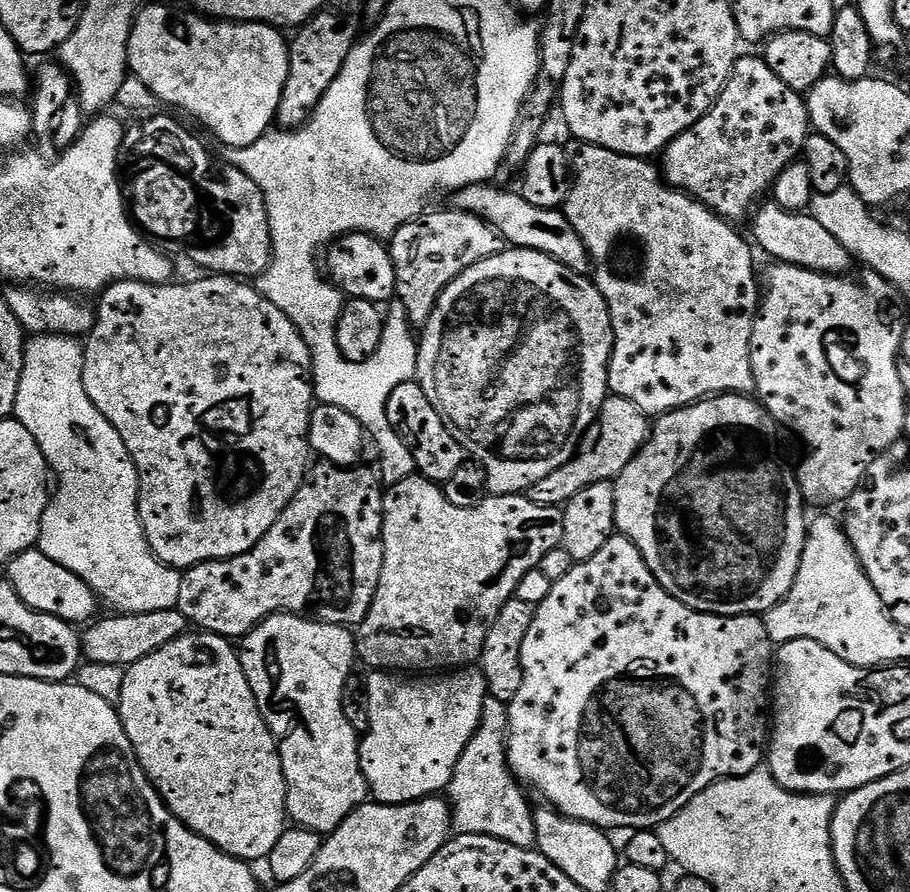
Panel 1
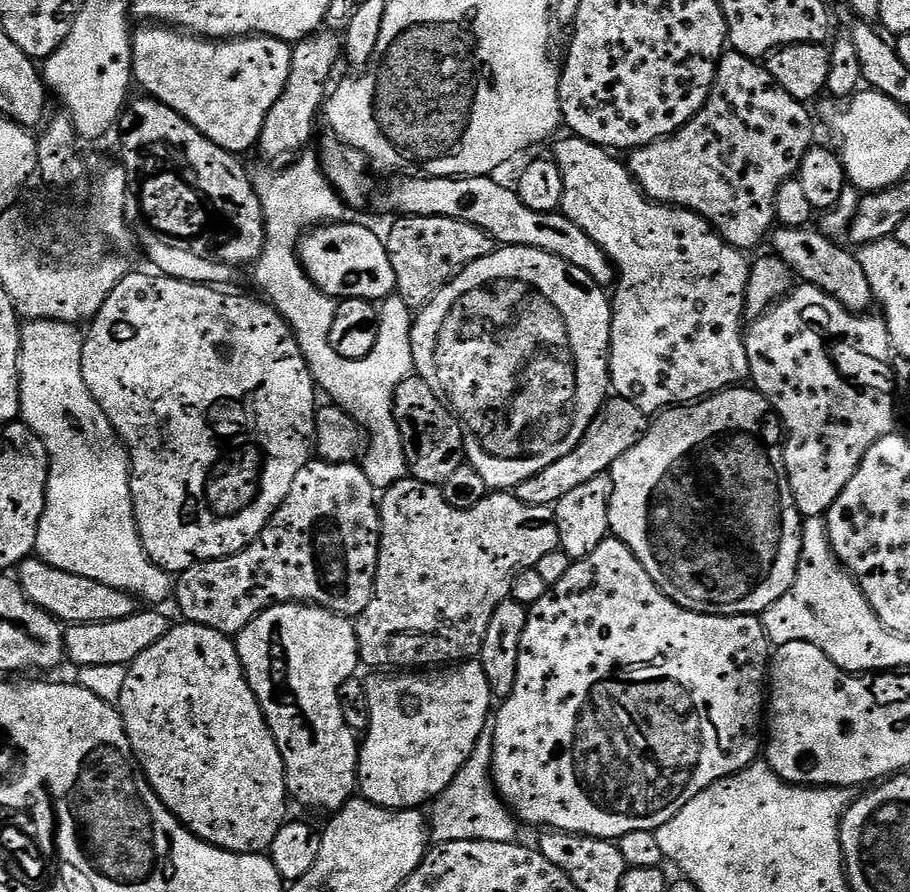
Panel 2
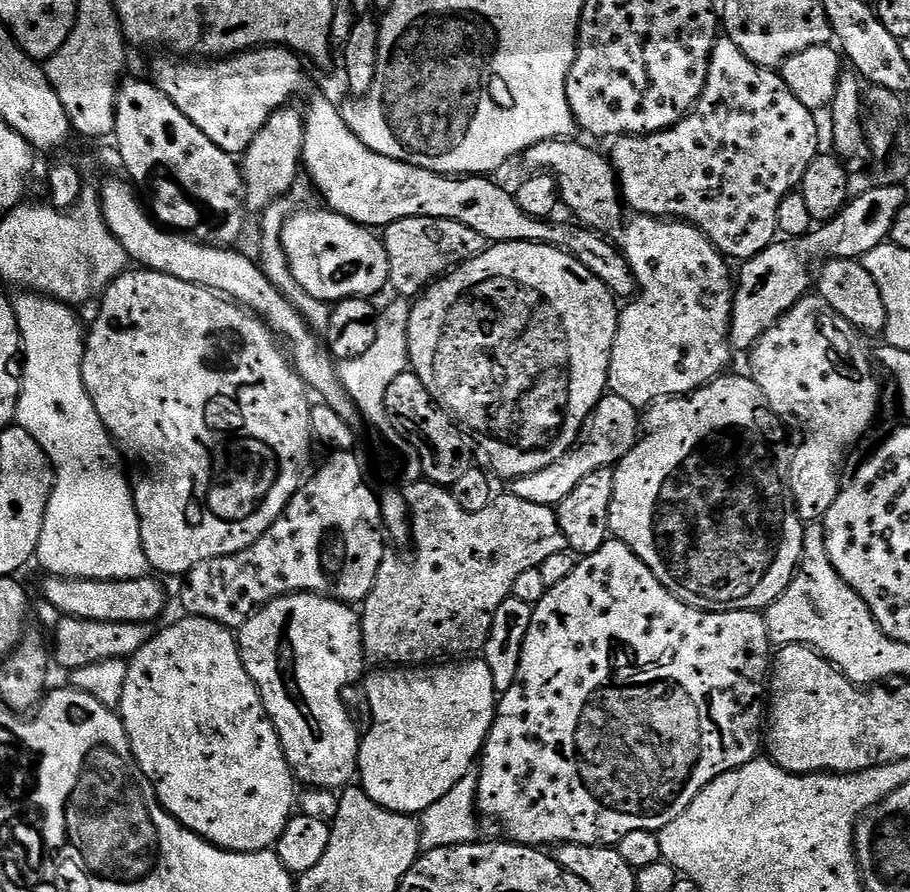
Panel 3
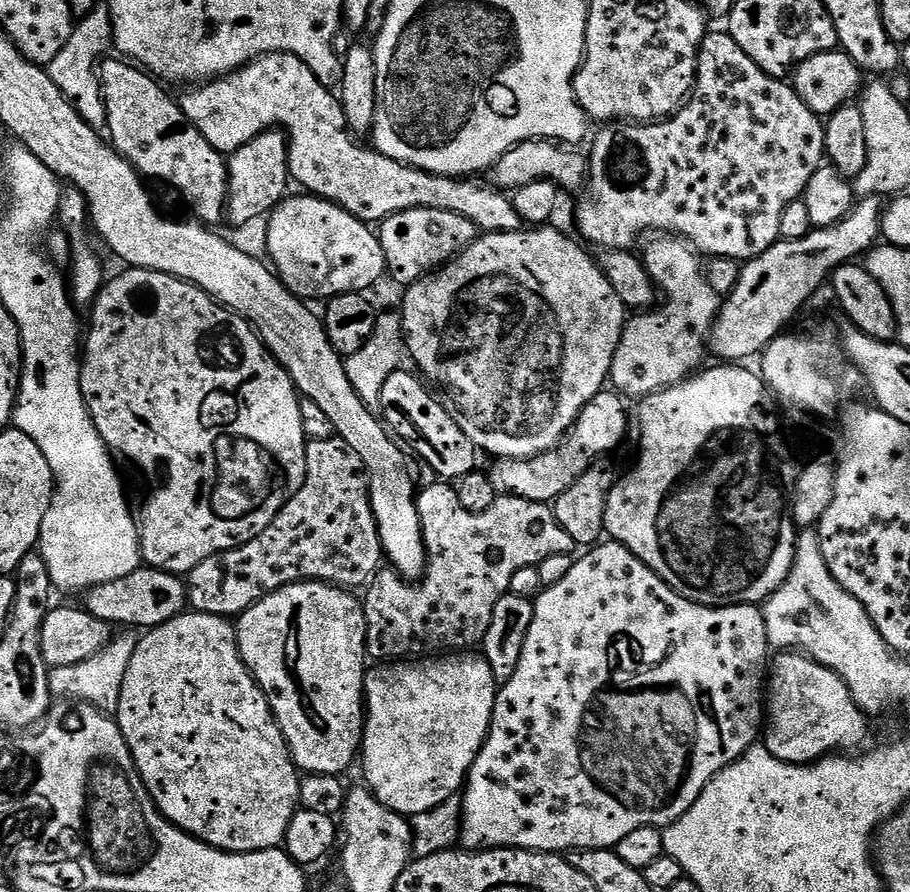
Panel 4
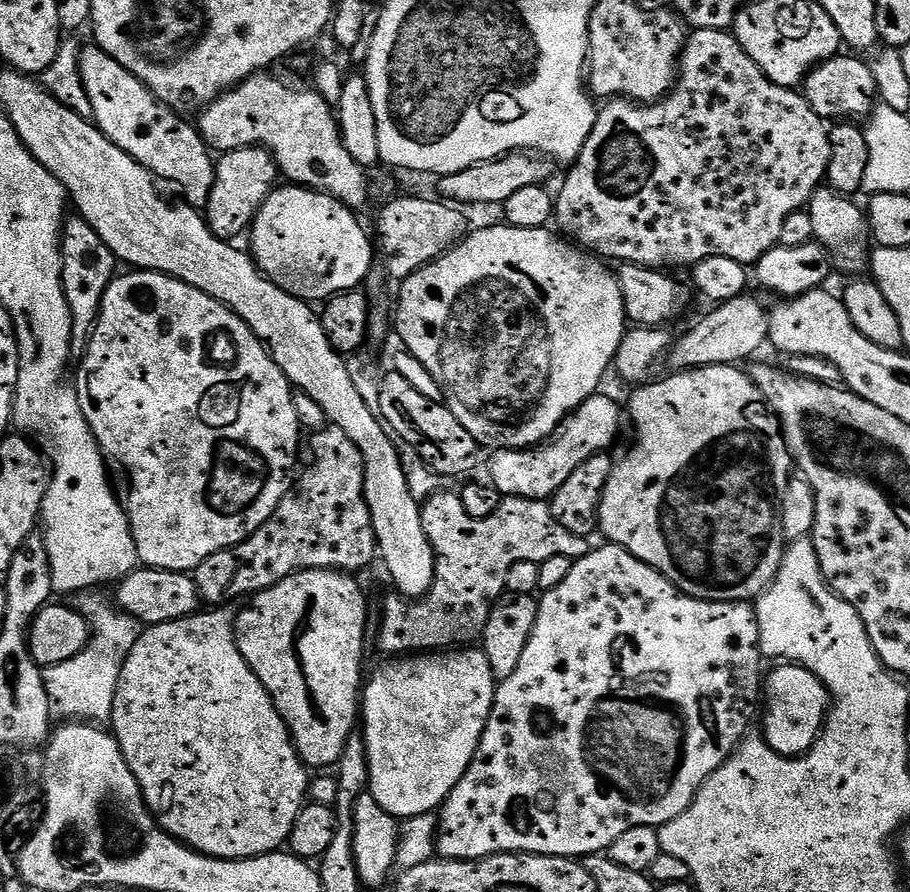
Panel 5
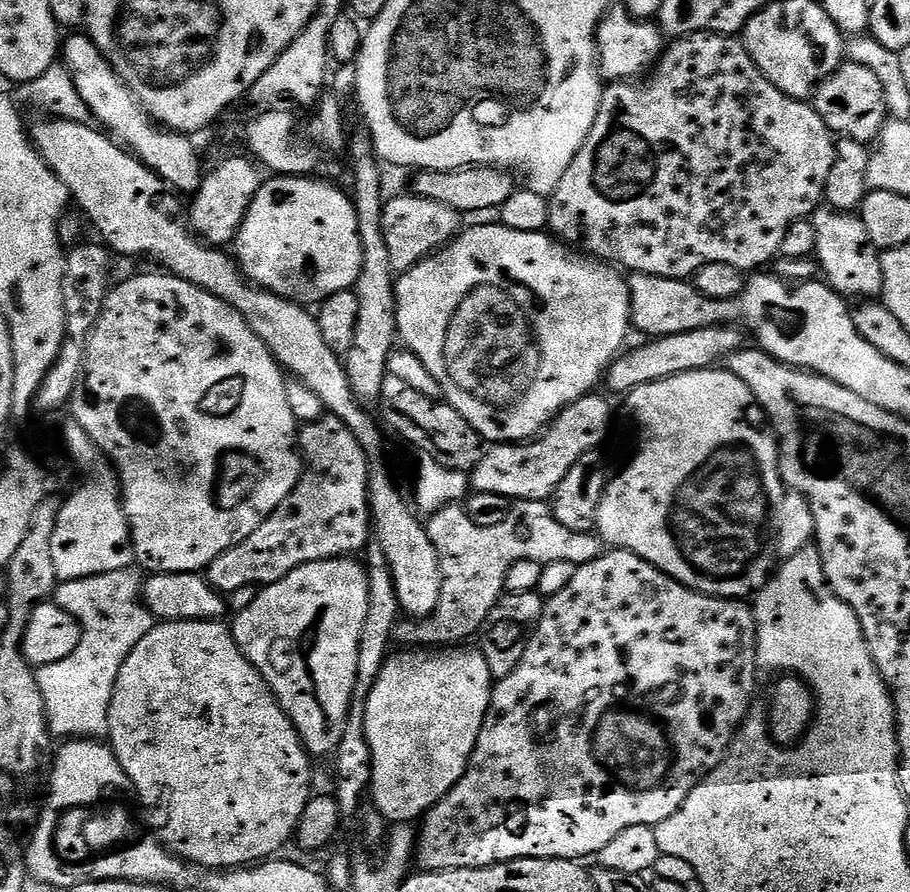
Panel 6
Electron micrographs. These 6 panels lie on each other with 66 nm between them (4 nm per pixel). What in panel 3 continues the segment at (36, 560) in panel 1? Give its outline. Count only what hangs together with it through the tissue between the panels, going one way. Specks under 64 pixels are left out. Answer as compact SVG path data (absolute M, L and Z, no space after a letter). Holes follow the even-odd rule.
M49 575L44 584L44 596L52 608L60 611L61 617L73 616L79 620L94 622L126 622L127 624L151 625L164 612L168 604L168 596L158 581L152 580L151 575L130 578L129 580L74 580L66 576Z

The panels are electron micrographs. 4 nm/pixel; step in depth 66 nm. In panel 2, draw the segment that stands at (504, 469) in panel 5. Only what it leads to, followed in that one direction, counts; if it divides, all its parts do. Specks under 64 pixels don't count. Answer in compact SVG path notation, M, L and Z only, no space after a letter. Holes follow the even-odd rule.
M613 395L596 413L585 430L584 437L578 442L578 446L574 446L565 456L558 458L558 462L546 466L530 479L517 484L514 494L523 504L556 505L559 500L566 498L566 494L570 494L570 490L582 486L582 482L590 482L590 478L605 475L617 460L629 455L635 449L632 448L635 444L637 447L645 428L645 413L640 412L638 406L623 400L621 396Z

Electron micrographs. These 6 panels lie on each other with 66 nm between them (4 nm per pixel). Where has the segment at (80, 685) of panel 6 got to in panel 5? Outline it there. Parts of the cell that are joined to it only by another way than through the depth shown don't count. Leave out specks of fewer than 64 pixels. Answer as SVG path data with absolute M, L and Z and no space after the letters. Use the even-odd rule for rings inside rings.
M87 590L75 597L74 607L88 621L90 629L84 651L74 654L74 658L66 662L58 662L43 669L44 685L53 717L91 722L97 726L107 725L112 719L118 678L130 650L134 650L134 642L138 642L142 625L109 597L108 601L102 593L100 590Z

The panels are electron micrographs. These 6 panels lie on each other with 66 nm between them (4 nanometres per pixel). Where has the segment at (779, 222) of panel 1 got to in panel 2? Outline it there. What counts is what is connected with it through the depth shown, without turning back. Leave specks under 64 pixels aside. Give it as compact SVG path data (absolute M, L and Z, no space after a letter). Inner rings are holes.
M777 227L771 233L770 244L773 244L775 255L788 263L788 267L803 283L812 284L826 294L842 301L852 312L868 310L874 304L872 287L866 278L866 270L858 262L856 252L847 252L840 244L835 244L828 236L815 232L815 227L785 228Z

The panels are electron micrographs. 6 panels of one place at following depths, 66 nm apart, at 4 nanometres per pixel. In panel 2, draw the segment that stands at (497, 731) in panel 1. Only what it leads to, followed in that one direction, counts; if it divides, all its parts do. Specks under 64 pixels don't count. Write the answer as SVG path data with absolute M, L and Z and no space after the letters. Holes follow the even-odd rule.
M485 734L476 743L476 749L470 754L470 758L458 770L454 782L442 794L436 797L431 805L430 812L430 836L435 843L445 844L451 840L481 840L482 842L506 842L513 843L517 839L517 817L511 808L504 803L492 783L492 737Z

